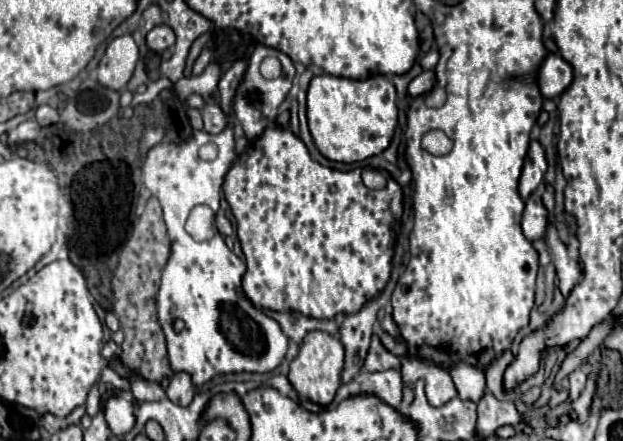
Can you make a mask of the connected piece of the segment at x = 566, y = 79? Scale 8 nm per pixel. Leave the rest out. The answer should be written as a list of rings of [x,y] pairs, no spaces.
[[[548,54],[536,72],[536,84],[544,98],[558,98],[572,84],[572,66],[556,54]]]

